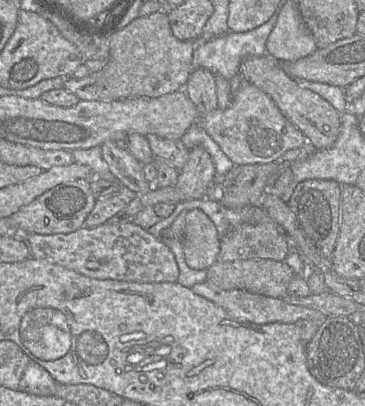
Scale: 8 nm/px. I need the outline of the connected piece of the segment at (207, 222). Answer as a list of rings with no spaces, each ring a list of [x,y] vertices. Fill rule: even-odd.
[[[200,209],[185,216],[183,252],[187,265],[195,270],[207,270],[217,261],[220,238],[212,220]]]

